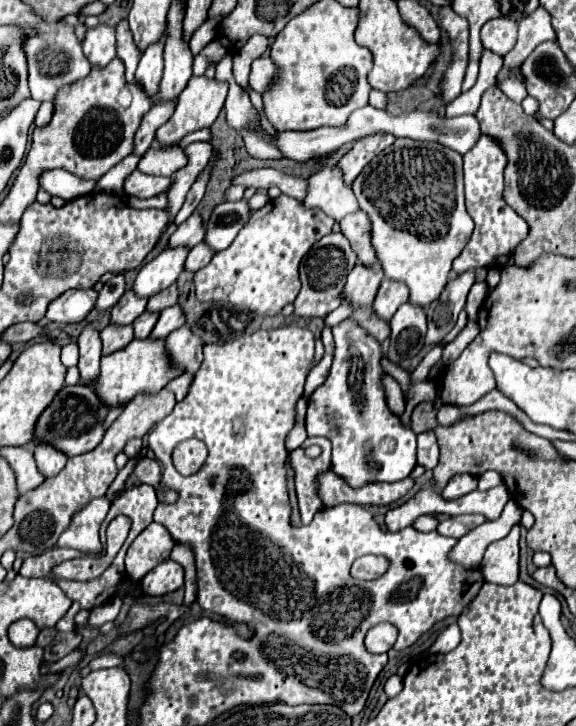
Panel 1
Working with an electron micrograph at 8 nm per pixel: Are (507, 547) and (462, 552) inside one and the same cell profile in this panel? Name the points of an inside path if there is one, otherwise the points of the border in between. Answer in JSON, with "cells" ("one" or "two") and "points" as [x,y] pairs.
{"cells":"two","points":[[479,567],[482,558],[484,557],[486,548],[488,548],[489,545],[492,545],[492,542],[505,538],[515,525],[520,524]]}

